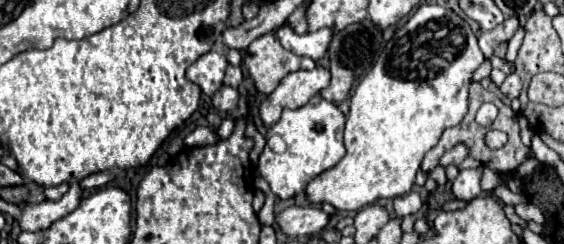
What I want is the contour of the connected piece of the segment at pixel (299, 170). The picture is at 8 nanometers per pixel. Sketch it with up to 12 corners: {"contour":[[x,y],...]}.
{"contour":[[318,94],[268,128],[258,170],[280,200],[344,158],[346,116]]}

